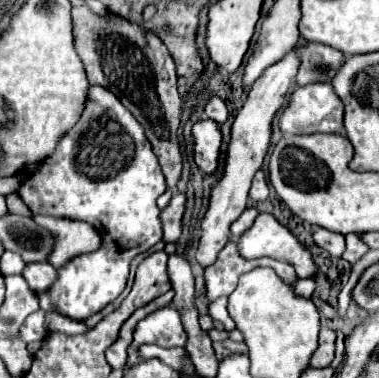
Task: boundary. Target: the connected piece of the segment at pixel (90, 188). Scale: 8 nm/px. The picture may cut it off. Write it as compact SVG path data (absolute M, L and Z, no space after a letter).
M93 86L89 90L89 100L81 114L81 120L67 136L61 138L55 152L41 164L41 168L19 188L19 196L31 208L33 214L85 220L89 224L95 224L95 228L103 236L103 248L99 248L97 252L73 258L63 268L59 268L59 278L51 286L51 290L47 294L39 294L41 308L47 312L53 312L55 308L59 308L67 316L79 320L99 312L109 302L113 302L127 284L131 260L137 254L149 250L155 242L163 238L163 228L159 218L161 210L157 208L157 198L165 190L167 190L167 184L165 184L163 172L159 168L157 156L153 154L149 140L145 138L143 126L119 102L115 94L111 94L107 88Z

